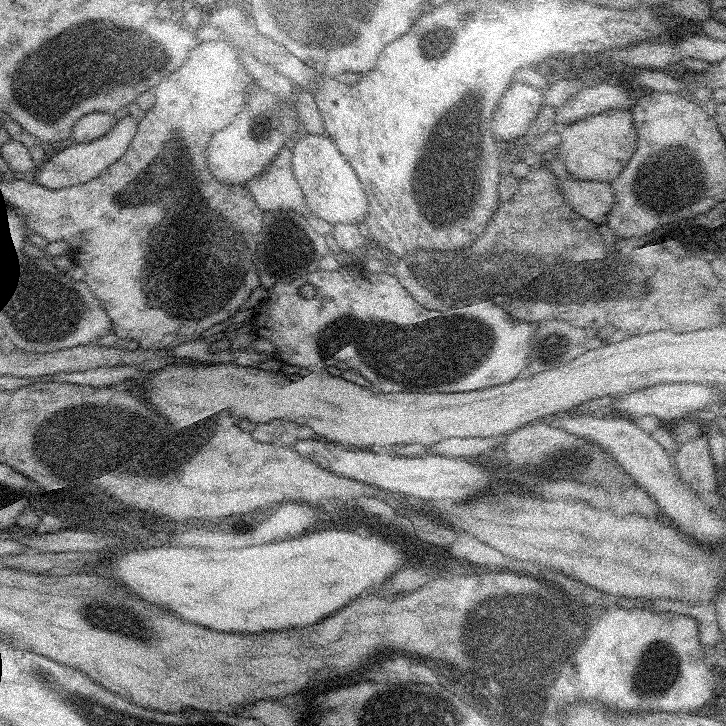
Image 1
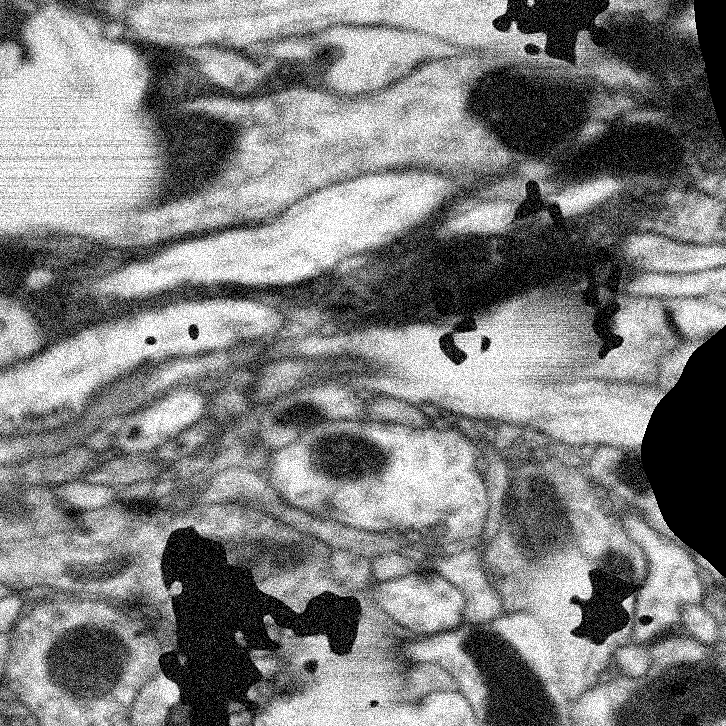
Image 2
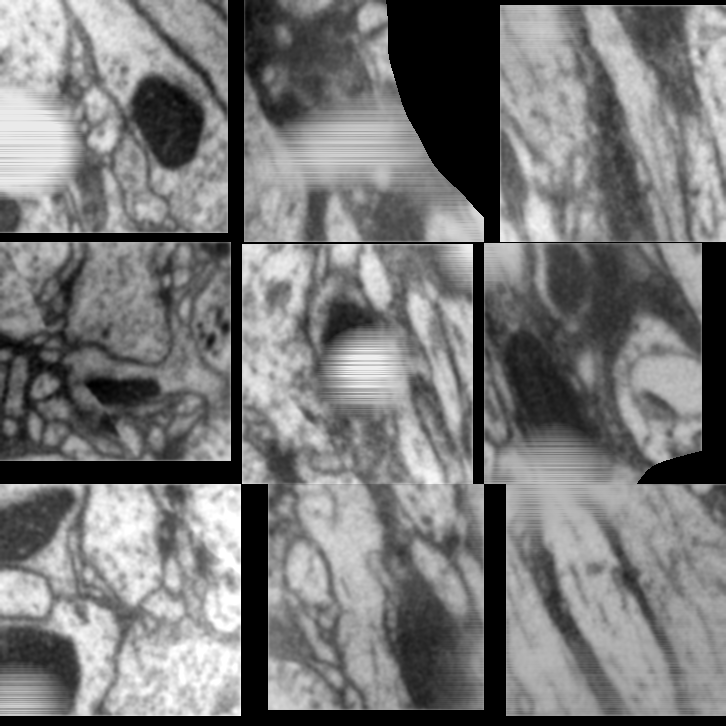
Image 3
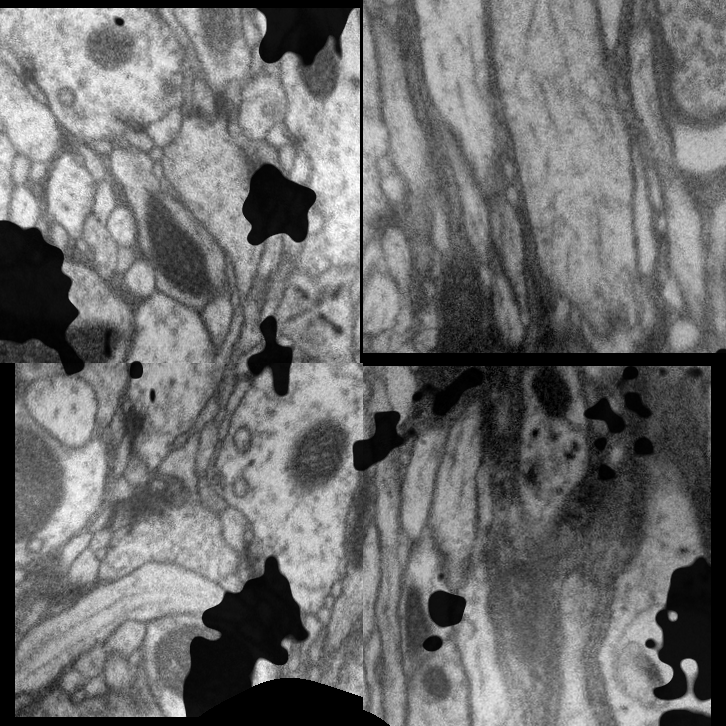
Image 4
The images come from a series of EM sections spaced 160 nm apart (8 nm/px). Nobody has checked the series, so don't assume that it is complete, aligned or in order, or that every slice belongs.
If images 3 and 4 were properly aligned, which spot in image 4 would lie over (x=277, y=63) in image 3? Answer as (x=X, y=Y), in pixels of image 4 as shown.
(x=654, y=70)

